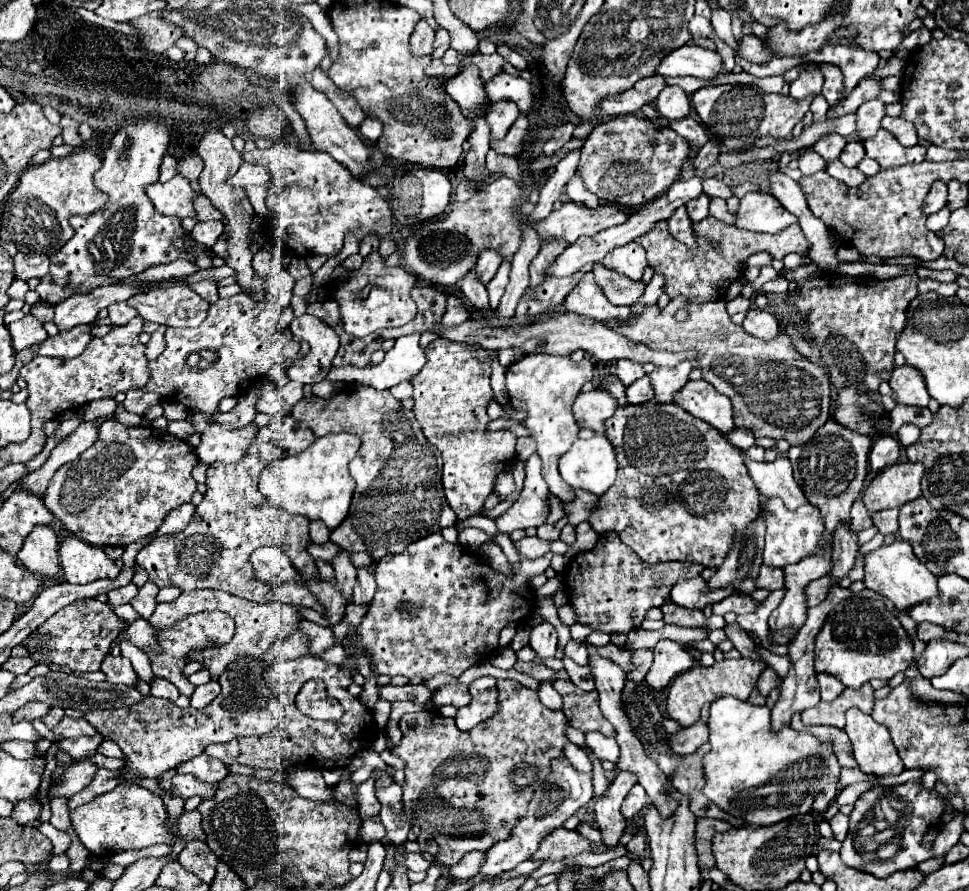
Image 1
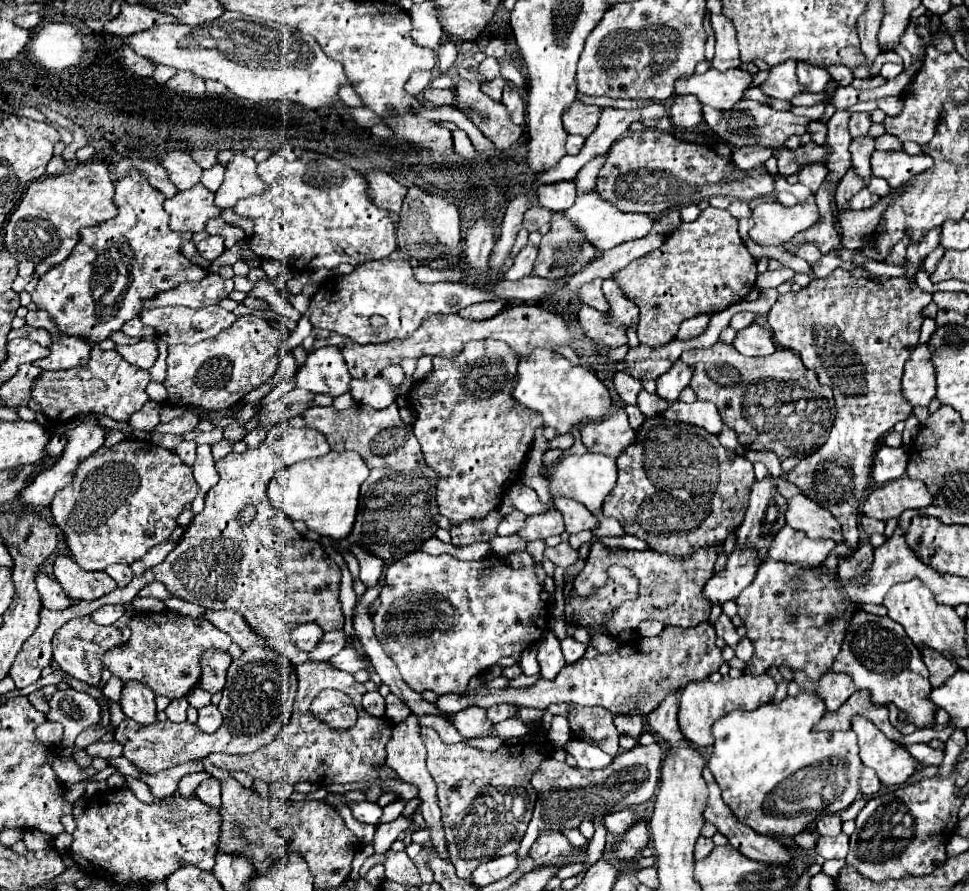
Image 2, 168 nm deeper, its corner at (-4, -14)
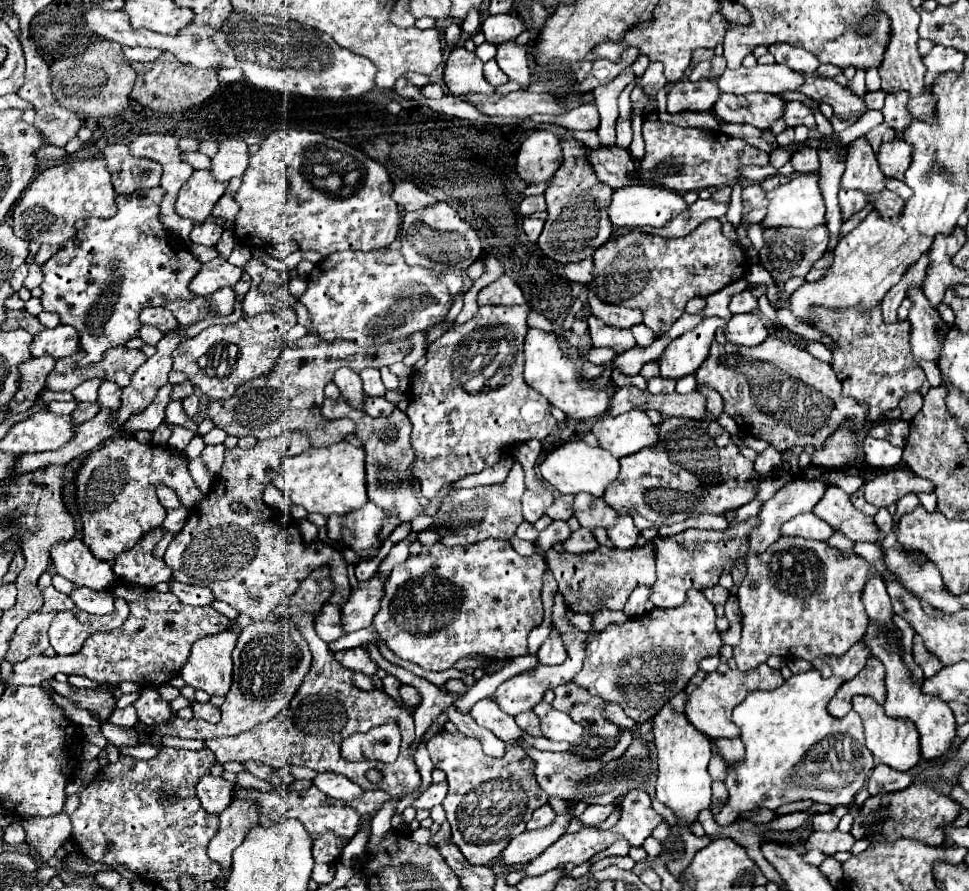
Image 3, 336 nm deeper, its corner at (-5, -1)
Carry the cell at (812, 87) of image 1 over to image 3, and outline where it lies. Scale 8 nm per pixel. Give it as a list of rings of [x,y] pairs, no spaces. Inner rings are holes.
[[[771,45],[769,53],[775,57],[777,63],[787,65],[797,73],[815,73],[819,67],[819,59],[805,49],[791,47],[791,45]]]

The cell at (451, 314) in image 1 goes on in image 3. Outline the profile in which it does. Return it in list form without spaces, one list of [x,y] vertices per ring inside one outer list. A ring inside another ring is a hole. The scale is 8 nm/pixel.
[[[501,275],[497,281],[493,281],[491,285],[479,291],[477,303],[479,305],[519,305],[525,303],[525,295],[521,293],[521,289],[511,277]]]

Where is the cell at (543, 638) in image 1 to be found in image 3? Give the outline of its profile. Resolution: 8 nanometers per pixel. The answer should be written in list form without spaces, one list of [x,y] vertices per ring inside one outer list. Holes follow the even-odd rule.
[[[547,639],[541,647],[539,647],[539,653],[537,653],[537,659],[539,663],[543,665],[559,665],[567,659],[567,653],[563,649],[563,643],[561,639],[555,641],[555,639]]]

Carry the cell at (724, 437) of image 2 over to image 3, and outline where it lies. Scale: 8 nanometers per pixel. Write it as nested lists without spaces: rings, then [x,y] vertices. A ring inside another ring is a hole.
[[[697,385],[697,391],[707,397],[707,411],[711,411],[717,417],[723,411],[723,401],[721,401],[719,393],[707,385]]]

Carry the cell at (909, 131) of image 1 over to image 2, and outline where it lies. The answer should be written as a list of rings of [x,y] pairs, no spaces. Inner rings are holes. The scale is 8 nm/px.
[[[882,134],[876,138],[876,150],[902,150],[902,142],[892,134]]]

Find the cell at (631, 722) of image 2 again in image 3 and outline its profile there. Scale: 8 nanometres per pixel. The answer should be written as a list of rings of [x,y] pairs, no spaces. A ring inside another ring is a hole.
[[[621,727],[619,740],[617,745],[615,746],[615,749],[612,749],[611,751],[606,751],[602,755],[602,761],[604,763],[607,763],[613,759],[618,759],[619,757],[621,757],[628,746],[631,744],[632,740],[633,736],[630,733],[629,729]]]

